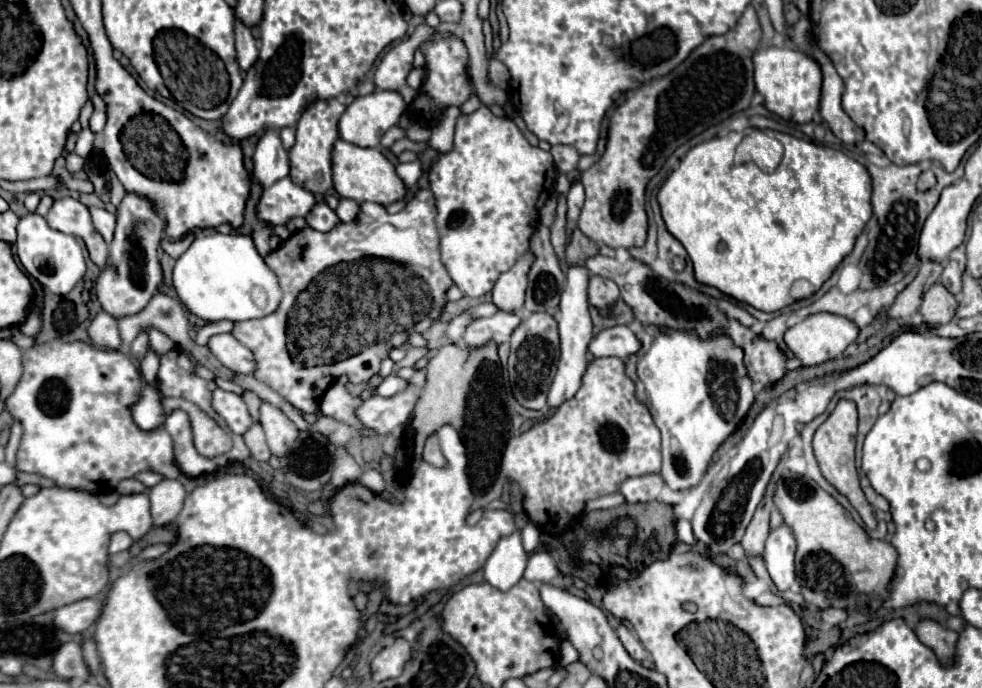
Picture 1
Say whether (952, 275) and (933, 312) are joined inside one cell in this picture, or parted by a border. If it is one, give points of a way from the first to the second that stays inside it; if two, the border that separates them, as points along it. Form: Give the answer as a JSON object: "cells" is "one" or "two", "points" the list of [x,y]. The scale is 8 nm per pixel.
{"cells":"two","points":[[939,282],[942,285],[944,285],[944,287],[948,289],[950,293],[952,293],[952,295],[958,297]]}

